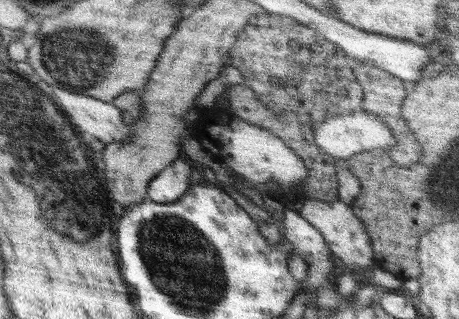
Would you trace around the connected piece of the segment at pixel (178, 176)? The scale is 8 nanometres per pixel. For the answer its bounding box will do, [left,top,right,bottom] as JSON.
[146,158,191,203]

